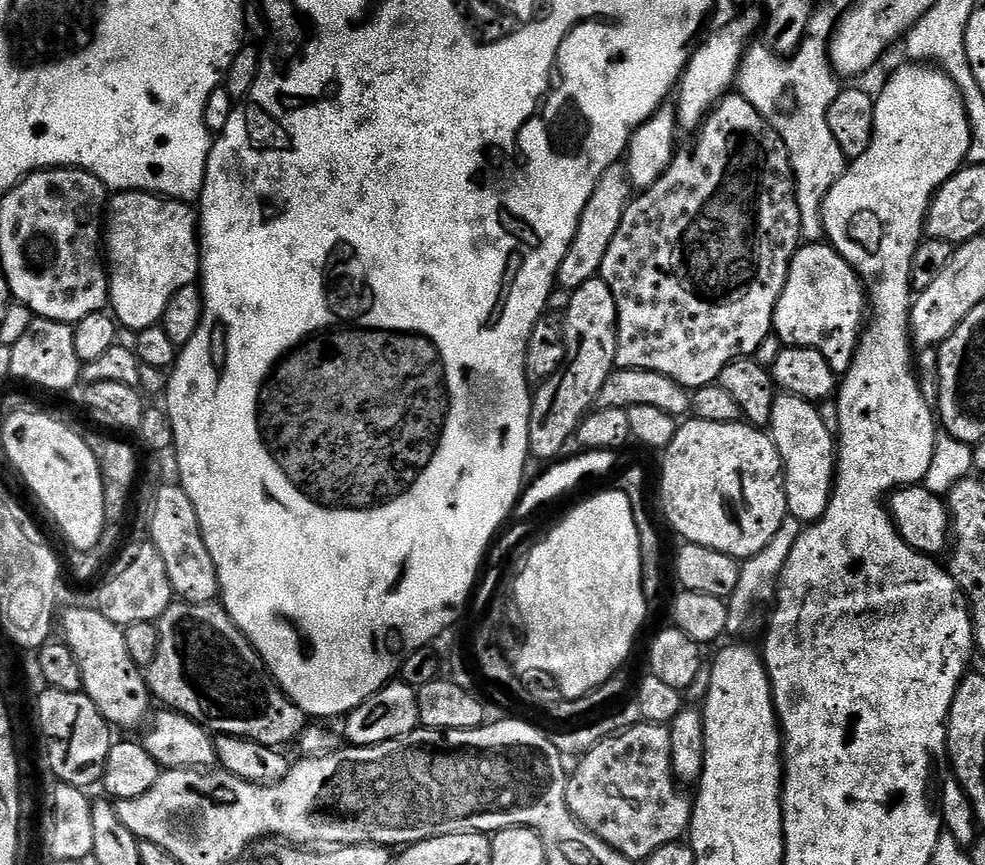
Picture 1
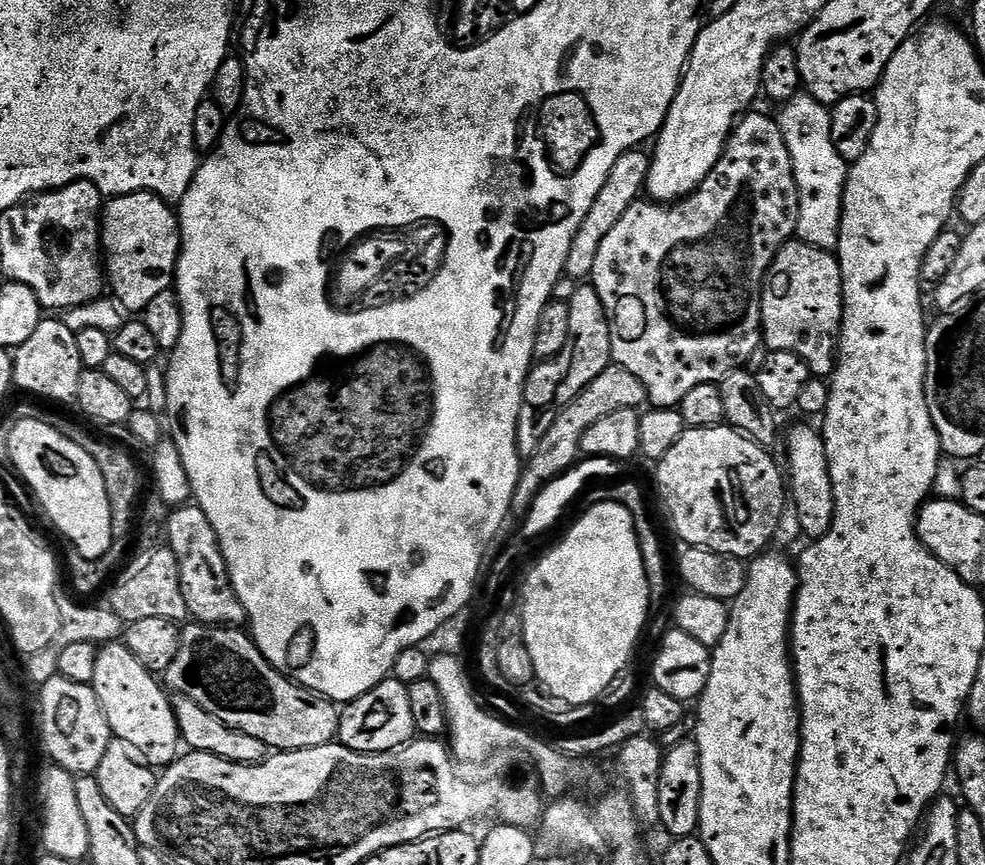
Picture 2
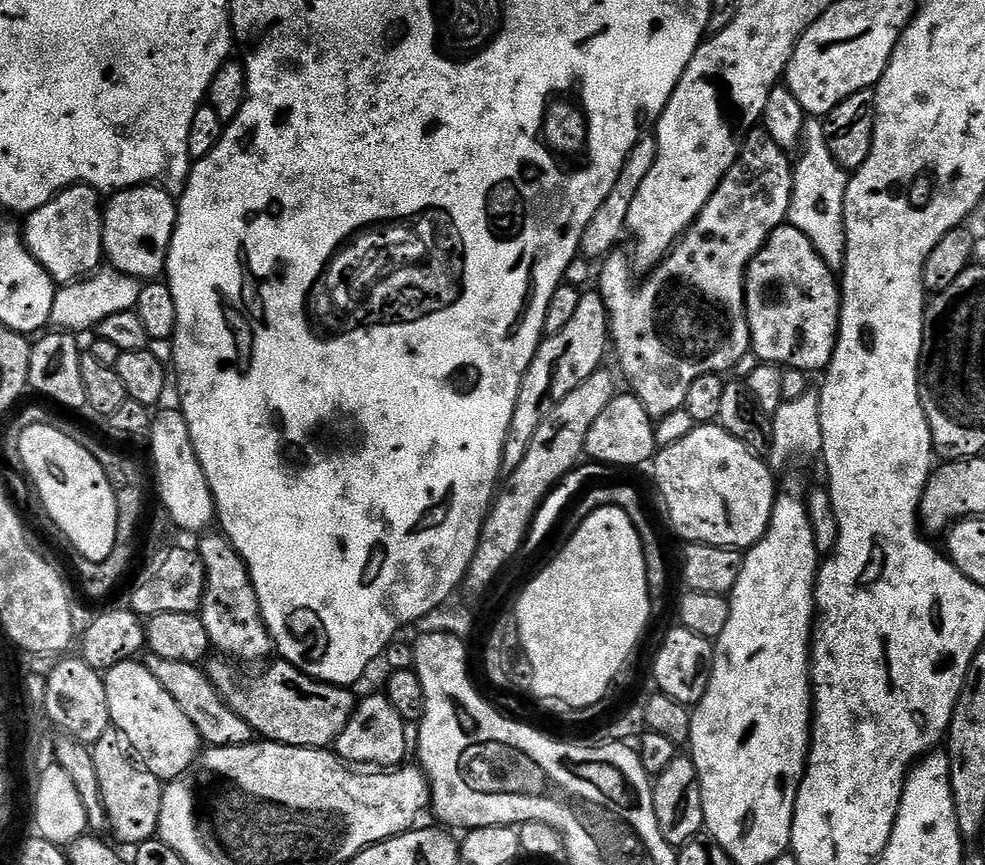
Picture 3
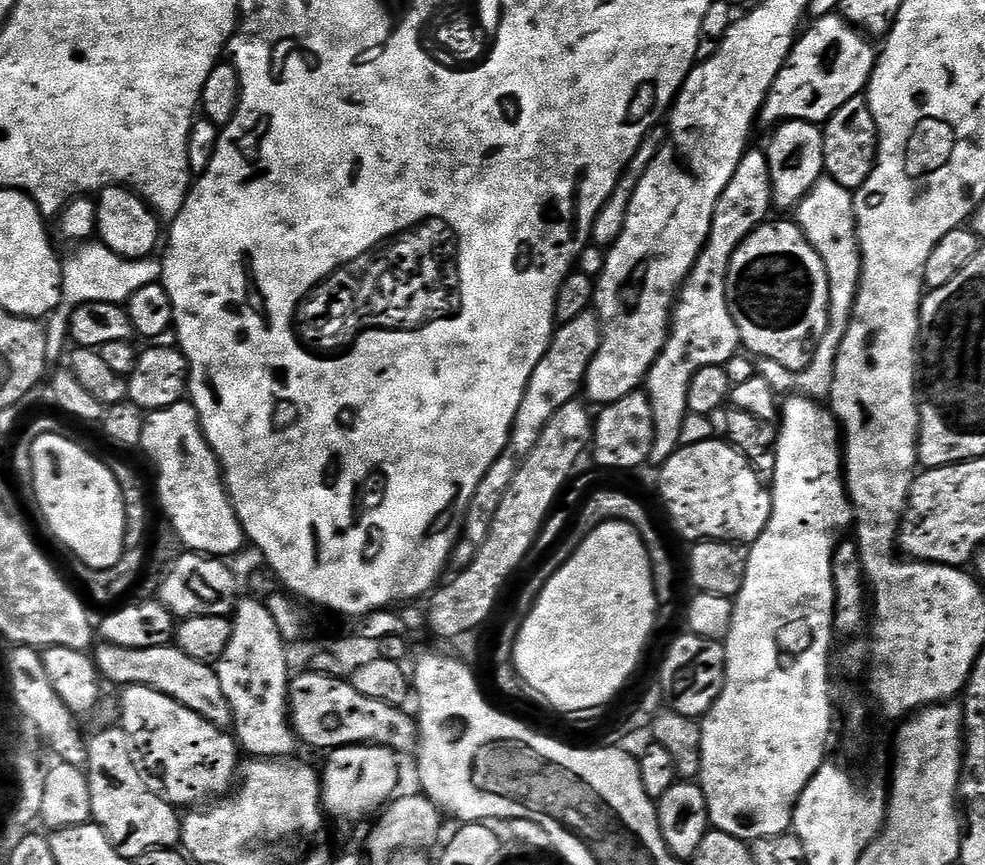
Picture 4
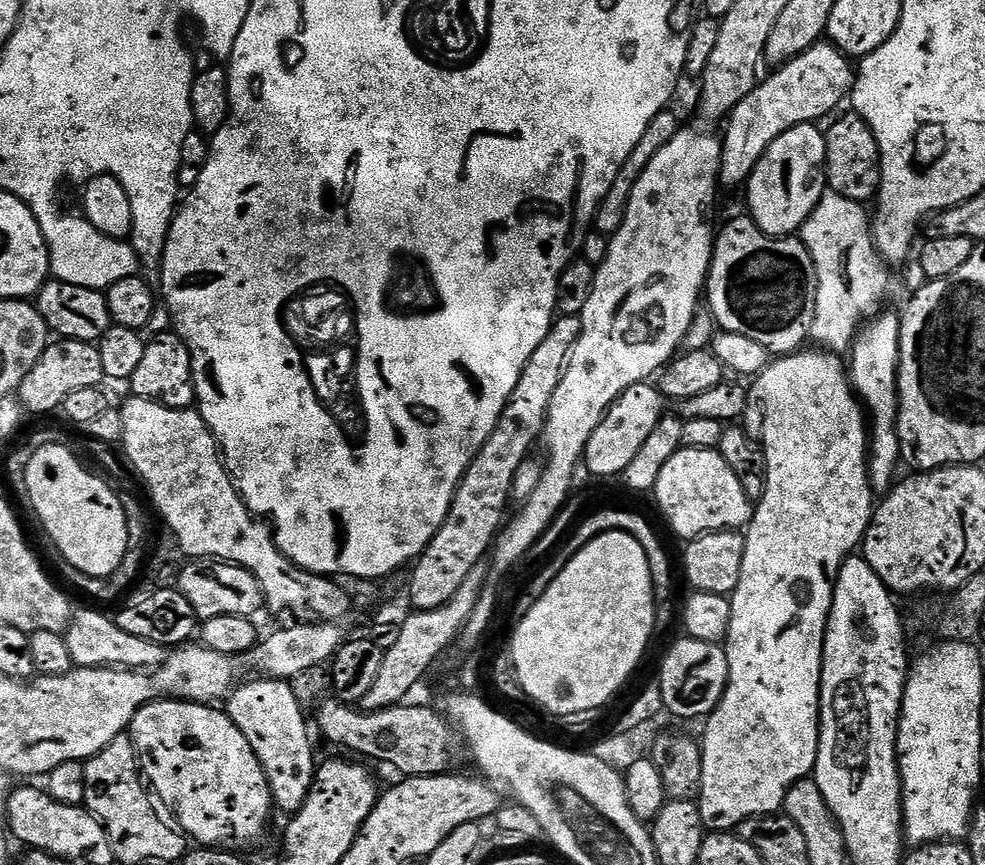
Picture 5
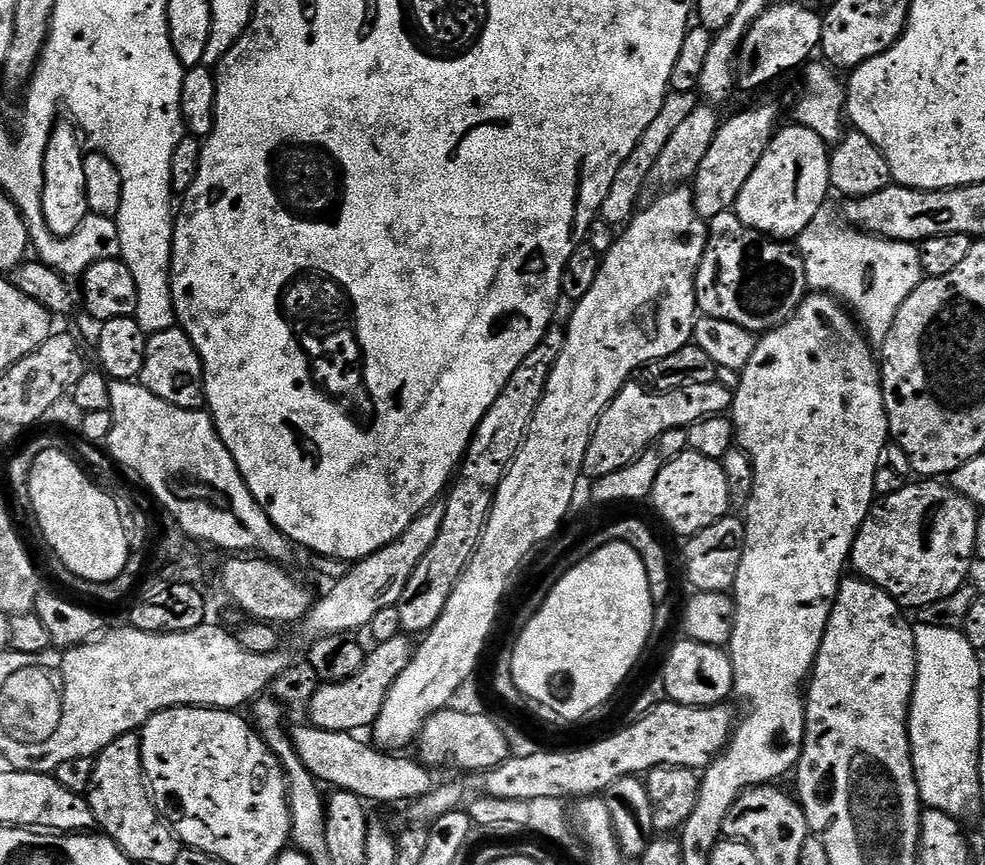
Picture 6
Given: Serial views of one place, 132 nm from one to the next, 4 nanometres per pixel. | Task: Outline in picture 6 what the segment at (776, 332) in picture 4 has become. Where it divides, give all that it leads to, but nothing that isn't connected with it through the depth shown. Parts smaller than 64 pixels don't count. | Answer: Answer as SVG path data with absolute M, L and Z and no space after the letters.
M729 210L707 221L708 245L702 254L702 262L696 271L696 307L705 316L734 322L757 334L773 332L780 328L798 310L810 289L806 282L806 266L802 262L797 245L769 238L746 226L735 211Z

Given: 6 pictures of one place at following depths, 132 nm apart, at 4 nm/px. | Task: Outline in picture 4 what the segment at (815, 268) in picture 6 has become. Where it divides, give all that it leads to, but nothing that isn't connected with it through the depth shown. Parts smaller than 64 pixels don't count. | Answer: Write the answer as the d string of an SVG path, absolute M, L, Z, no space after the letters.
M821 178L812 183L794 209L794 222L804 231L804 237L808 239L810 246L814 246L818 258L822 258L822 266L826 266L826 278L830 286L828 329L817 342L812 361L796 373L795 391L802 396L824 398L831 393L838 350L852 317L852 306L860 285L860 244L856 241L856 215L852 197L853 193L838 186L838 182Z

